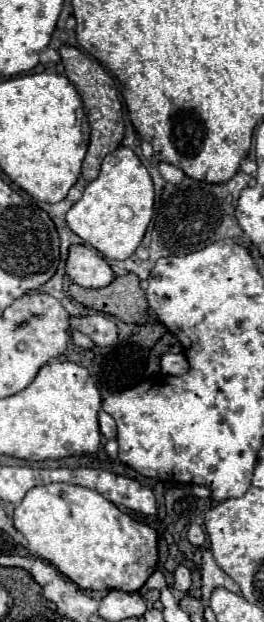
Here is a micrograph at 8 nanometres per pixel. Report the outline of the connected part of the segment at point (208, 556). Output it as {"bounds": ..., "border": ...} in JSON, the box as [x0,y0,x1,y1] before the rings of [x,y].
{"bounds":[200,548,240,602],"border":[[[208,548],[202,550],[200,582],[202,582],[202,600],[204,600],[204,602],[210,600],[212,590],[218,588],[218,586],[222,586],[222,588],[226,588],[226,590],[230,590],[230,592],[240,594],[238,584],[236,584],[230,576],[226,576],[226,572],[222,572],[222,568],[218,568],[218,564],[216,564],[216,560],[214,560],[214,556],[212,556],[212,552],[210,552]]]}

